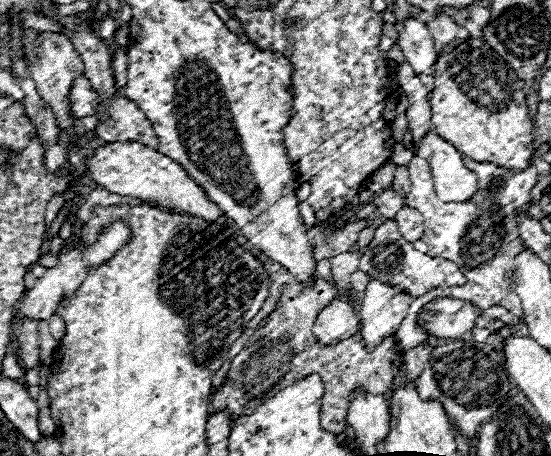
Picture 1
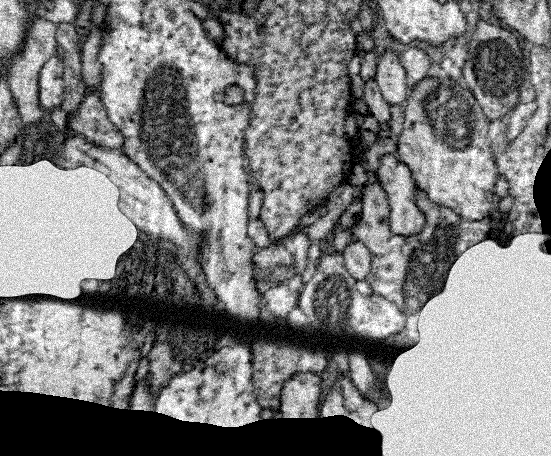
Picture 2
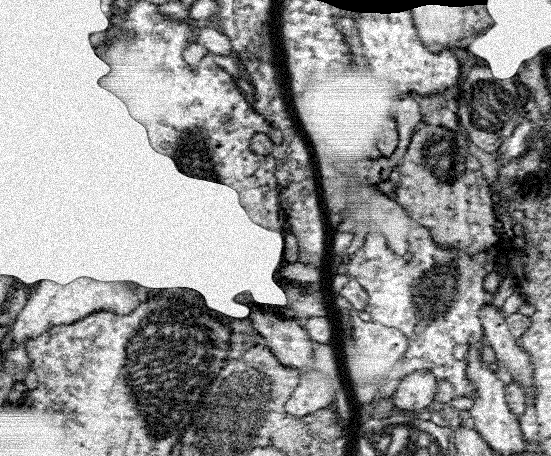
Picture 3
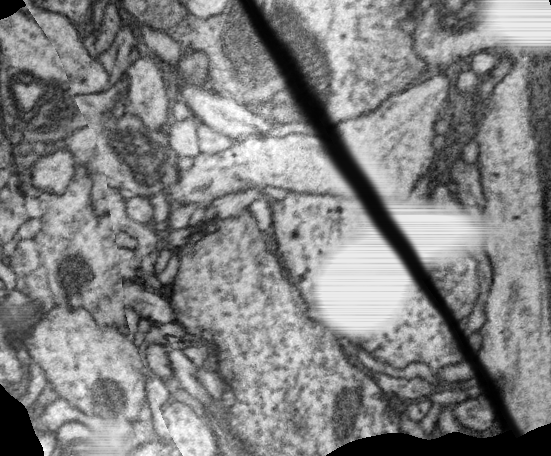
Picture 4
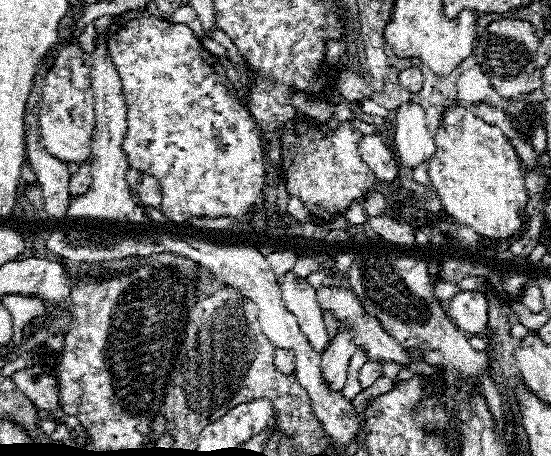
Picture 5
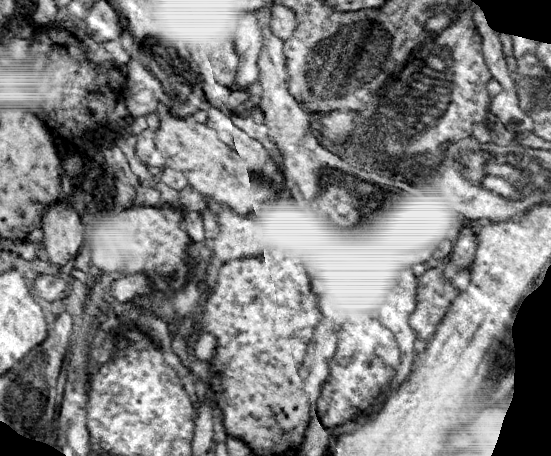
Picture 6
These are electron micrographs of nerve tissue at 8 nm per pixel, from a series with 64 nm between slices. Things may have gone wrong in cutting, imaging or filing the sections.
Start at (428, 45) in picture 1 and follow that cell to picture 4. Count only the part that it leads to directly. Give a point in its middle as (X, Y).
(157, 362)

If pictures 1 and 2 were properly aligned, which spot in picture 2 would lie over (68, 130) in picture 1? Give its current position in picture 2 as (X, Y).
(28, 115)

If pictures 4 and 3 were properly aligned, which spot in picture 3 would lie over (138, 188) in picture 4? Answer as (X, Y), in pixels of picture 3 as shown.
(352, 316)

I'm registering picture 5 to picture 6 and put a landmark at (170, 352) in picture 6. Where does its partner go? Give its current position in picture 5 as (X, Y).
(271, 79)

